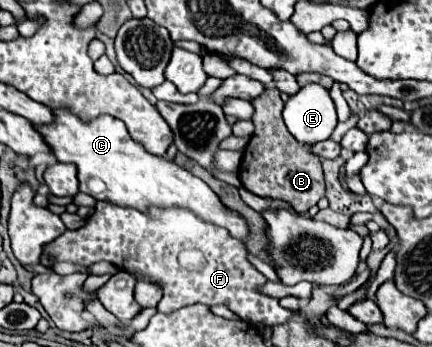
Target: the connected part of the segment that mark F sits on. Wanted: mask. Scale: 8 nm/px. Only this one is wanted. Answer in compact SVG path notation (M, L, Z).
M96 202L96 212L86 220L86 226L80 230L66 230L58 240L46 246L46 250L52 258L52 264L56 262L72 262L72 264L82 264L82 266L92 266L94 262L110 262L120 270L126 270L130 274L138 276L148 276L152 280L162 282L164 288L164 302L158 304L158 310L168 314L178 308L190 306L190 304L224 304L228 306L240 320L248 324L266 324L266 326L276 326L284 324L286 320L298 316L292 314L290 310L282 308L276 298L264 296L256 292L256 286L264 284L266 278L252 268L248 262L246 246L242 240L232 238L224 228L218 228L216 224L200 220L194 212L186 208L148 208L148 212L140 212L136 208L124 208L124 206L114 206L110 202Z

